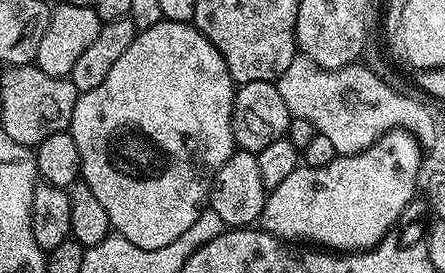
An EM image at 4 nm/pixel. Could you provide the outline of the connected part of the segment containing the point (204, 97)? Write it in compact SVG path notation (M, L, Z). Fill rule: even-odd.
M161 19L156 25L140 31L133 38L129 50L125 50L125 54L121 54L121 58L113 62L113 70L105 74L105 82L101 82L101 86L93 86L93 90L79 93L79 101L73 106L69 131L73 142L77 142L77 150L81 154L81 178L101 202L105 214L109 214L112 229L118 235L129 238L133 246L141 246L147 252L155 252L159 248L169 246L169 242L177 242L177 238L181 238L181 234L185 234L185 230L189 230L189 226L193 226L193 222L197 222L197 218L208 207L211 184L215 181L217 170L237 148L231 129L231 111L236 87L229 74L229 66L225 66L225 58L221 58L217 46L213 46L209 38L205 38L205 34L201 34L194 23L182 24Z

